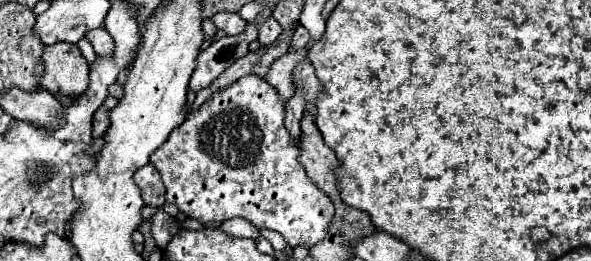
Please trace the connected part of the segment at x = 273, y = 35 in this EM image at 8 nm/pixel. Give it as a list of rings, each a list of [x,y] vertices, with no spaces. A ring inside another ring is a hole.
[[[268,16],[268,18],[262,18],[262,22],[258,22],[258,40],[262,46],[268,46],[272,42],[276,42],[276,38],[282,34],[282,28],[278,26],[276,18]]]

